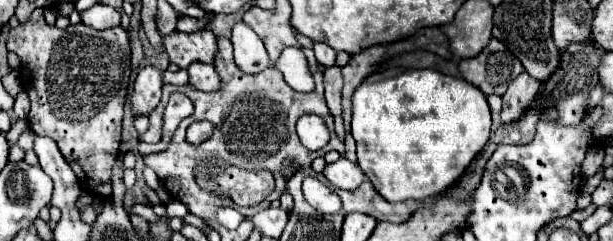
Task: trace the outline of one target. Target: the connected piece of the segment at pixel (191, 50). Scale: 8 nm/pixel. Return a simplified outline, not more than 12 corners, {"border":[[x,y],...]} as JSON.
{"border":[[211,30],[165,36],[173,64],[213,62],[217,38]]}

